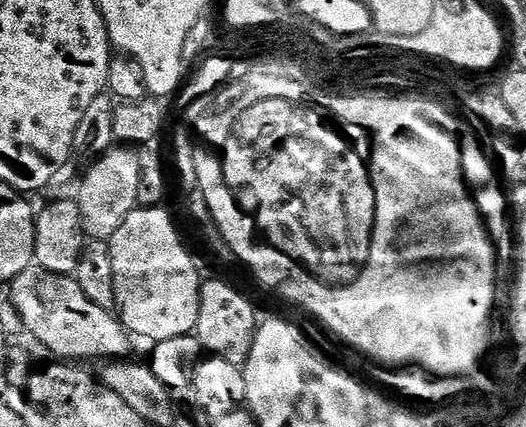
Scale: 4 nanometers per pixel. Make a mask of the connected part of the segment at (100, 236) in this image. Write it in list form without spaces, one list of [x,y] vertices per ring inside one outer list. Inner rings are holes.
[[[114,146],[107,149],[102,156],[97,157],[88,165],[87,171],[81,178],[79,198],[76,200],[85,234],[89,240],[109,240],[123,226],[123,218],[138,207],[137,197],[140,174],[143,161],[136,156],[134,149],[129,146]]]

